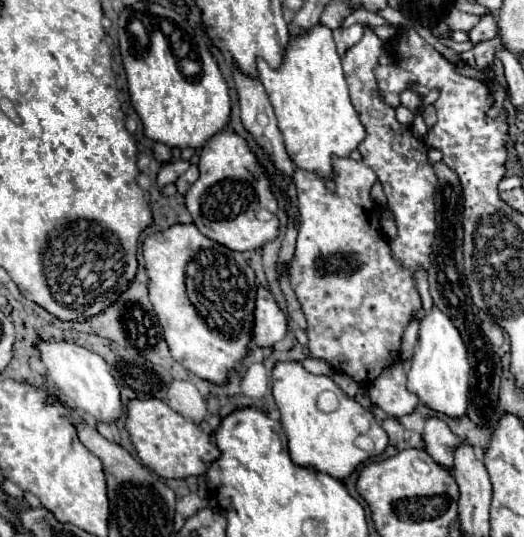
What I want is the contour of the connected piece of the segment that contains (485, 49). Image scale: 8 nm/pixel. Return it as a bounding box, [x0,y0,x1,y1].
[461,37,501,69]

